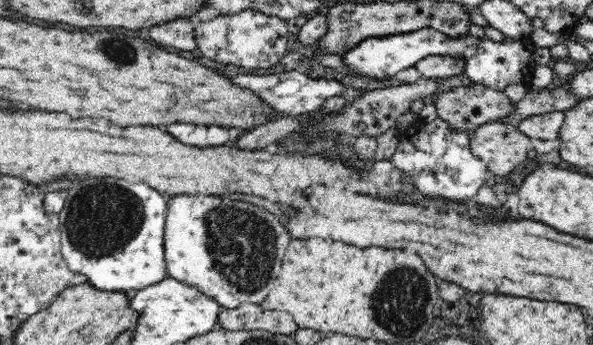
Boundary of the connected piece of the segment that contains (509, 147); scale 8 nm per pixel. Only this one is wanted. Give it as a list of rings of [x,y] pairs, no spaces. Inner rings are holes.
[[[498,120],[486,122],[484,125],[472,131],[469,136],[472,153],[478,160],[486,162],[486,167],[496,175],[508,175],[518,165],[523,163],[529,152],[528,147],[531,139],[518,130],[518,127],[510,122],[502,123]]]

